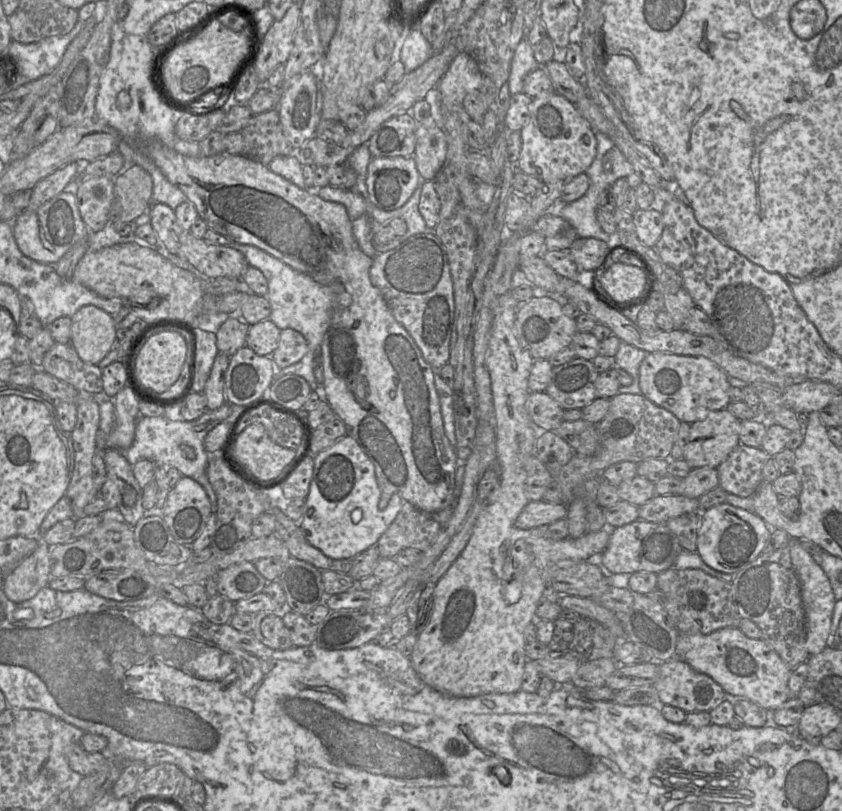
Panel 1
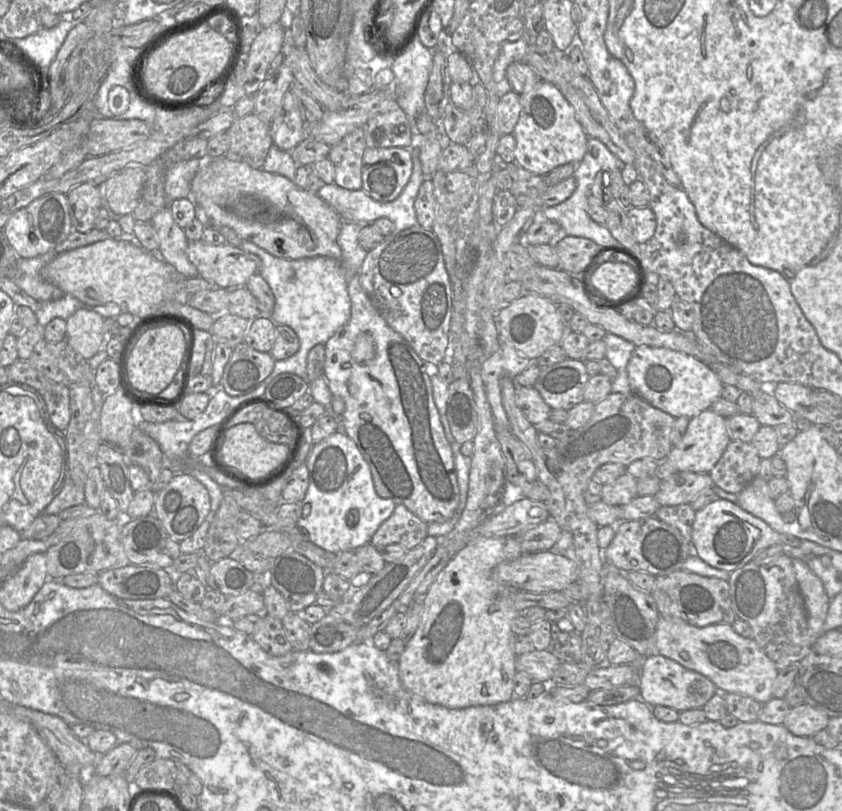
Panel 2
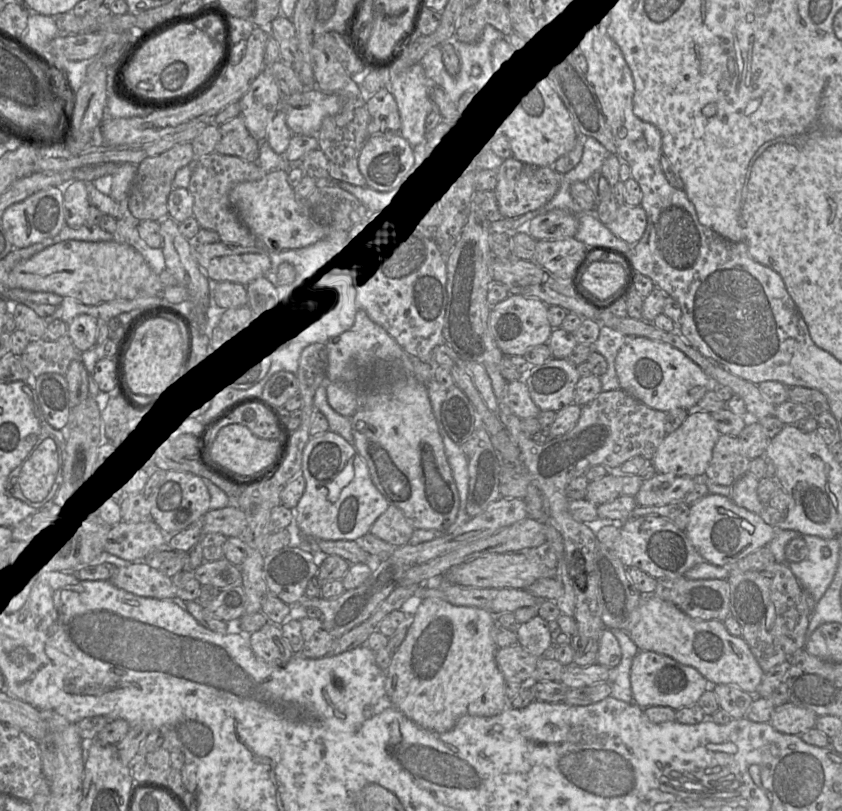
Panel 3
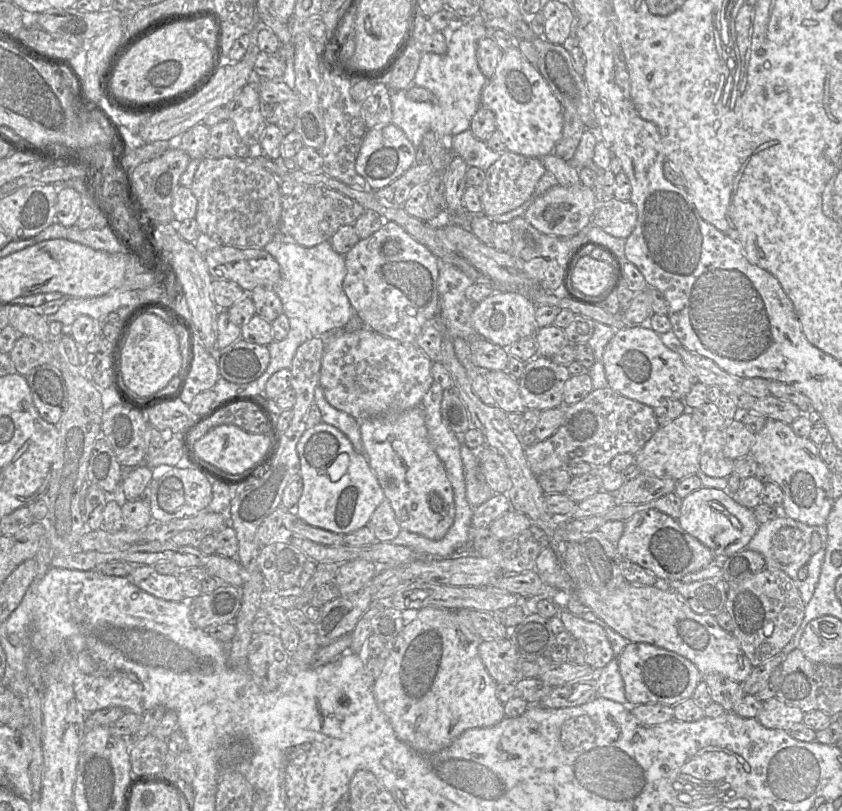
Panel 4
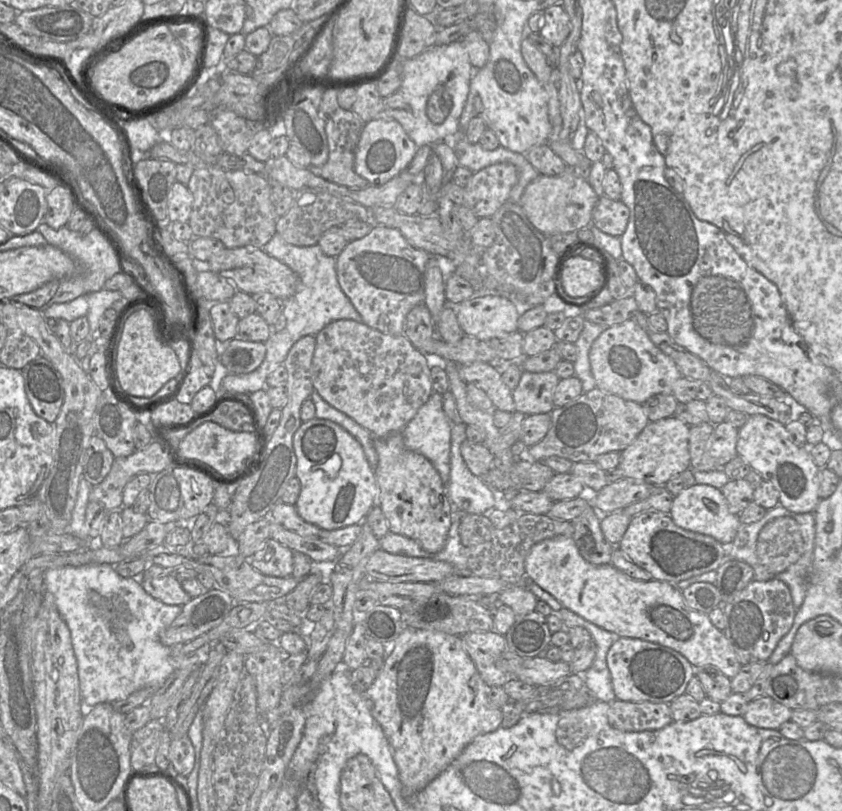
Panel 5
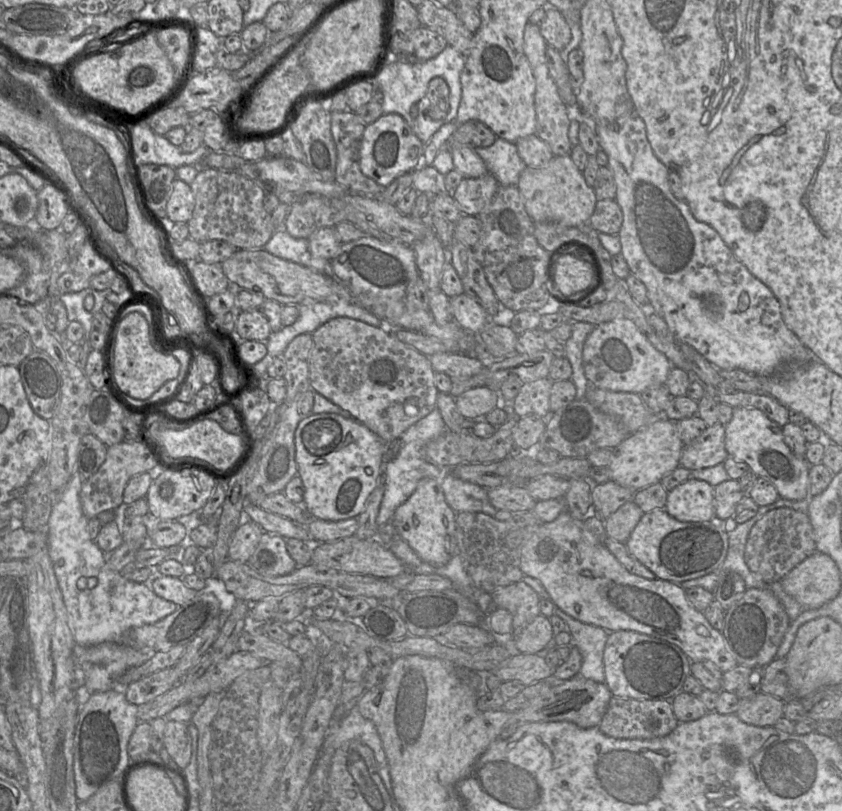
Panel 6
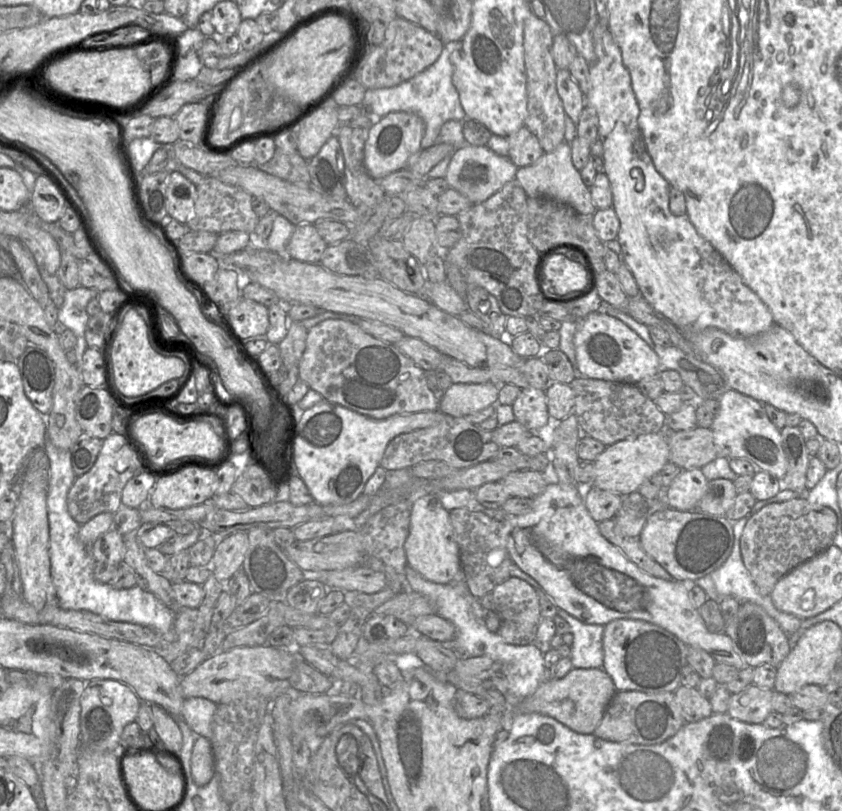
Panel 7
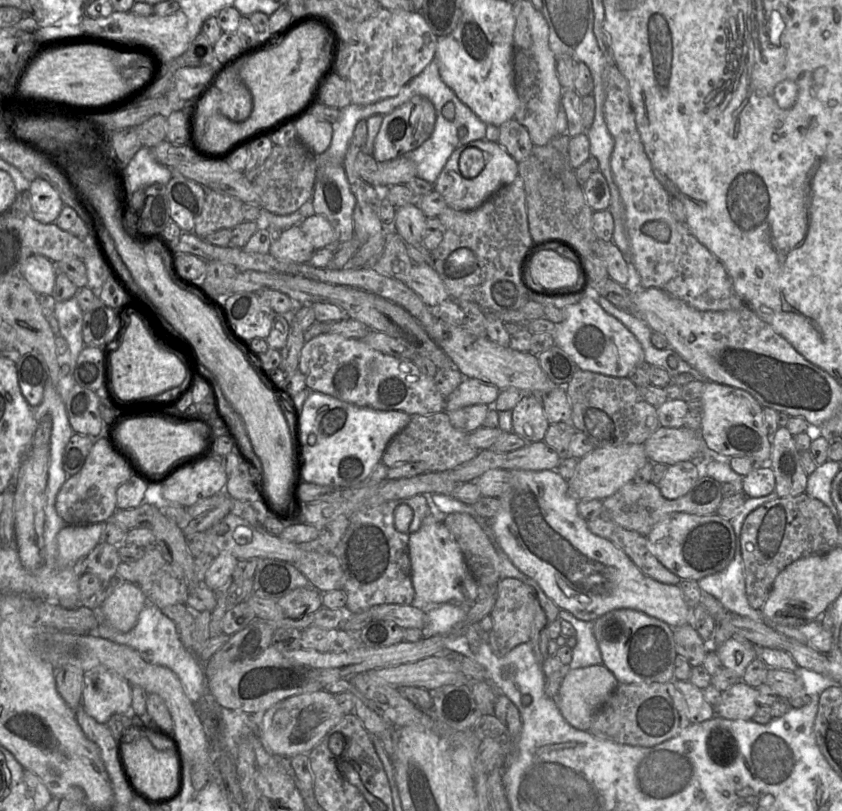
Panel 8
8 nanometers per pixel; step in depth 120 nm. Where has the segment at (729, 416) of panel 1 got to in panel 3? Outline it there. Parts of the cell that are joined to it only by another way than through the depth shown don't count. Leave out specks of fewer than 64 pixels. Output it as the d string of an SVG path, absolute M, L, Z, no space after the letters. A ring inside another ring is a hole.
M711 413L690 414L676 431L666 435L651 463L657 473L690 477L701 476L709 466L713 448L720 435Z

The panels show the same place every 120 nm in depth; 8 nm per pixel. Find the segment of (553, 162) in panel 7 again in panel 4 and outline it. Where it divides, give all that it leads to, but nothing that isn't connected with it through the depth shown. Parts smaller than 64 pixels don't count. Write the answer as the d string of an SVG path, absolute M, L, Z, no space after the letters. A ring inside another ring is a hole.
M582 184L566 187L557 185L539 197L526 211L524 218L539 232L558 238L570 238L592 224L597 200L592 188Z

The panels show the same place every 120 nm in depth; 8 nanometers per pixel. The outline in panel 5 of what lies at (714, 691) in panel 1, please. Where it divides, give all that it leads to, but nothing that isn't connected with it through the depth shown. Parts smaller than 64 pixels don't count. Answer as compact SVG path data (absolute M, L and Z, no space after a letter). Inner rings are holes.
M620 637L607 653L616 699L630 702L671 703L685 694L696 670L679 652L639 638Z

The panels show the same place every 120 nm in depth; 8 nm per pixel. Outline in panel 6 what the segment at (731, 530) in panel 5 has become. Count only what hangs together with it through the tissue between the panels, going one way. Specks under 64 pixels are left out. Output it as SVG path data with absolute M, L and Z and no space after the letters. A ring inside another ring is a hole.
M689 477L667 494L666 512L681 522L704 522L715 517L714 487Z

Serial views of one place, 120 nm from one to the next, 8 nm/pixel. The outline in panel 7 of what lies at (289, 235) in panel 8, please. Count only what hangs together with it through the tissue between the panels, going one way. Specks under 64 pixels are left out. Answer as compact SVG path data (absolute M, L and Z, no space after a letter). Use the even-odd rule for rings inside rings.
M314 224L296 226L287 246L286 255L305 263L319 263L327 244Z

